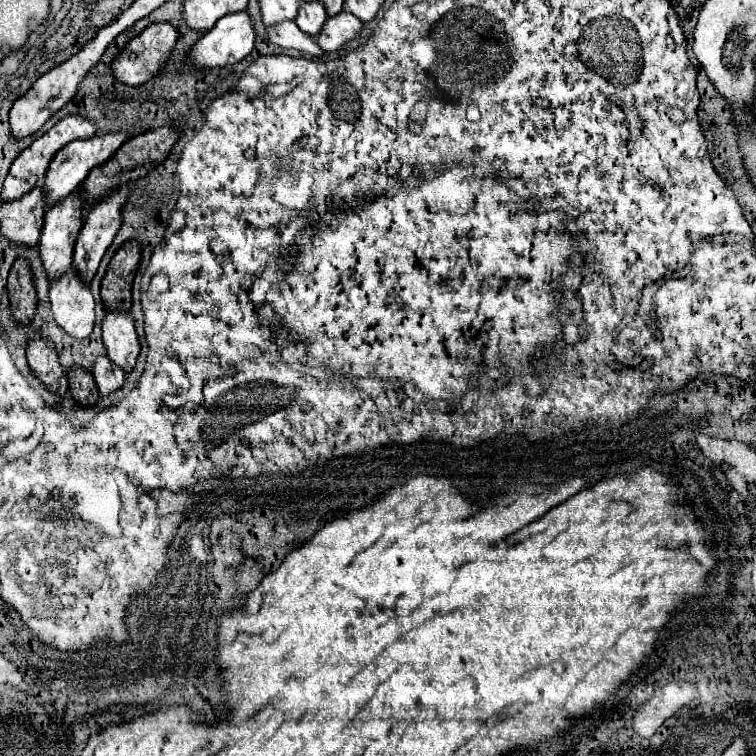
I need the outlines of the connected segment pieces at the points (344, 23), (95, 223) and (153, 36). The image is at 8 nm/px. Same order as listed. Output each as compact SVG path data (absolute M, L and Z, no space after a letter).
M341 12L337 16L327 18L325 26L317 34L317 44L323 52L333 52L339 50L345 42L353 40L361 30L361 20L353 18L349 12Z
M121 186L113 198L105 198L103 204L93 206L85 224L77 236L73 250L73 270L77 270L83 282L91 282L99 268L99 262L121 228L121 208L129 196L129 186Z
M167 22L147 26L117 54L111 64L113 76L129 86L149 82L163 68L177 38L177 30Z

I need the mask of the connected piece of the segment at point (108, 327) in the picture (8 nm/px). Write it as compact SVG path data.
M107 314L103 320L103 344L107 358L123 372L135 368L139 356L139 338L135 334L133 318L129 314Z

